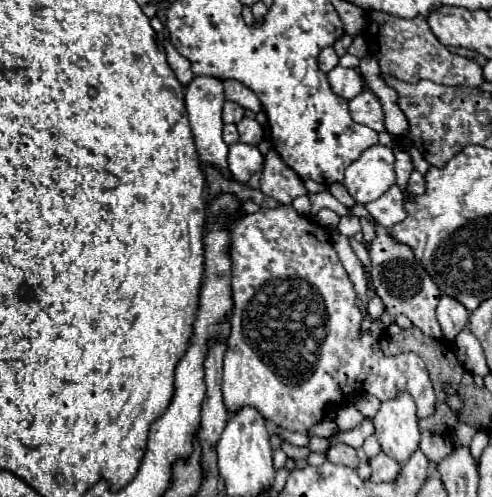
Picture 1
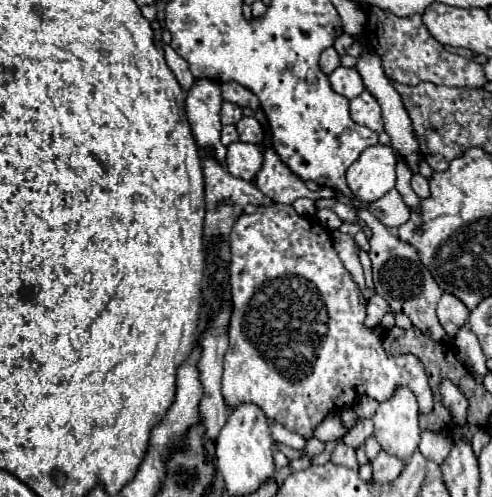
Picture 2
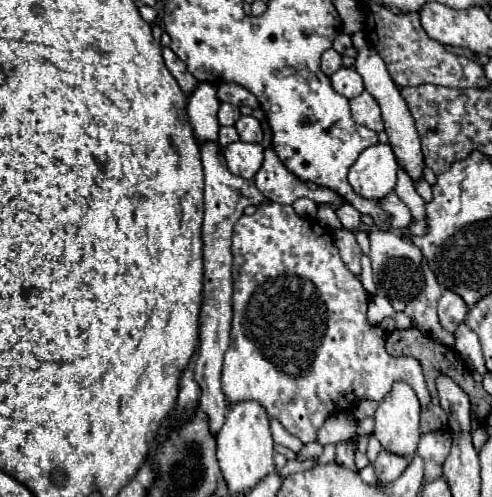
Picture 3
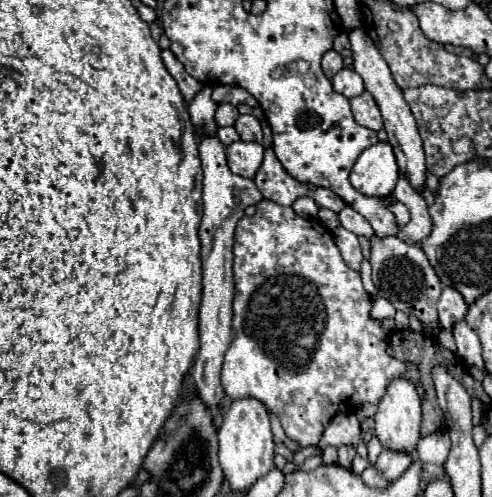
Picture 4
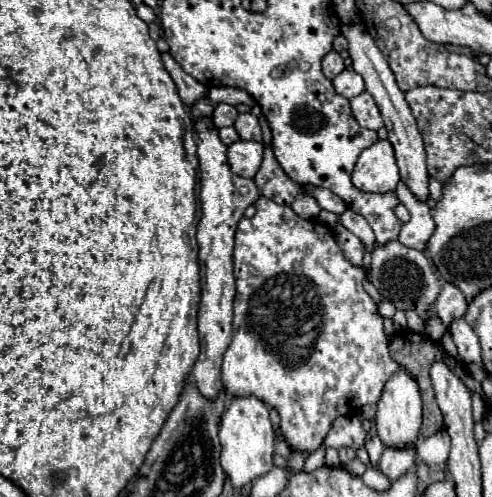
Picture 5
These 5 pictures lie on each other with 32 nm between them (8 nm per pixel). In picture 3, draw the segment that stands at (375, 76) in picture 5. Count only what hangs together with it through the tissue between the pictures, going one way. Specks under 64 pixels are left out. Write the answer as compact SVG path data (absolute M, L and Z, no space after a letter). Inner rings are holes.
M356 32L356 36L352 36L352 42L358 50L356 56L356 72L360 72L362 80L364 80L364 88L376 98L376 102L380 104L382 110L382 118L384 118L384 126L386 126L386 134L390 138L390 146L396 154L398 164L404 164L404 168L408 168L408 174L412 176L412 180L422 178L422 168L424 168L424 156L420 150L420 138L416 136L416 128L412 124L412 116L408 112L408 106L404 104L404 98L400 96L398 86L394 84L394 80L388 76L388 70L384 68L384 60L378 56L378 52L366 42L362 32Z

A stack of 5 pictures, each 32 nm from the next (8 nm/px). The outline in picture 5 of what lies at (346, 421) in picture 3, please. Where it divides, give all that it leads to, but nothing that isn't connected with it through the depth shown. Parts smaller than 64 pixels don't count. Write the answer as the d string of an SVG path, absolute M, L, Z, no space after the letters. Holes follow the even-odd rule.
M340 416L335 420L322 446L336 449L360 448L364 446L364 438L366 438L366 432L362 430L362 424L356 416Z

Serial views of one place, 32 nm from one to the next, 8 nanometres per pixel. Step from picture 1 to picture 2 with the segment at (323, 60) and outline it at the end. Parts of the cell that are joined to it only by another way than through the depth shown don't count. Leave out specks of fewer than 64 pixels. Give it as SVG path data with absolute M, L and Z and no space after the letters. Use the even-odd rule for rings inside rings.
M326 48L322 54L320 54L320 70L324 74L330 74L334 68L340 66L340 56L336 54L334 48Z

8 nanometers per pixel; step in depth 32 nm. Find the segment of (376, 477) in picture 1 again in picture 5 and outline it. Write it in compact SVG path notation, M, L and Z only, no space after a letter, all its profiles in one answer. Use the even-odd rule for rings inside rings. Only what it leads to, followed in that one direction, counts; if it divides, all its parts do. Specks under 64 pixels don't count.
M386 448L378 460L378 470L388 478L388 480L398 480L412 468L414 464L414 450L410 448Z

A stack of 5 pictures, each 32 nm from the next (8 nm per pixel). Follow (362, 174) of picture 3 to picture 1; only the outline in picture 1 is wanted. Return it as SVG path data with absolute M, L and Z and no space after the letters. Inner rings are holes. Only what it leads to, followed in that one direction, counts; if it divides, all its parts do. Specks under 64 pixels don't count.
M380 144L368 148L344 172L344 188L360 204L368 204L380 198L394 182L396 174L392 148Z

